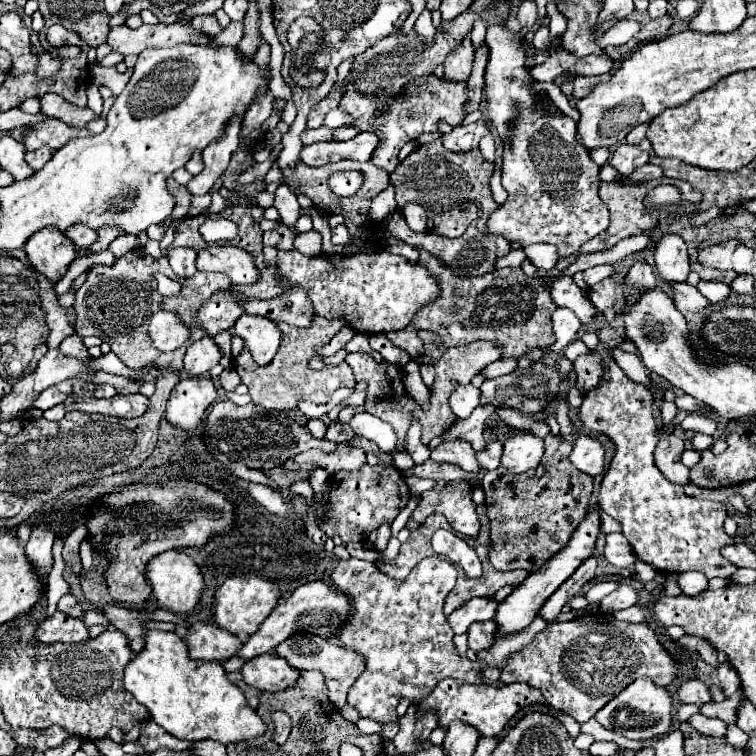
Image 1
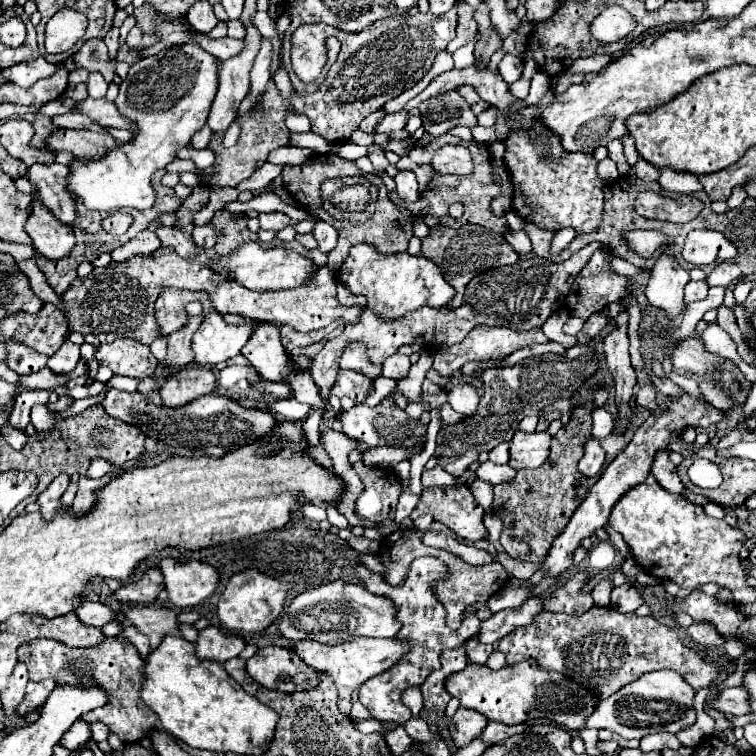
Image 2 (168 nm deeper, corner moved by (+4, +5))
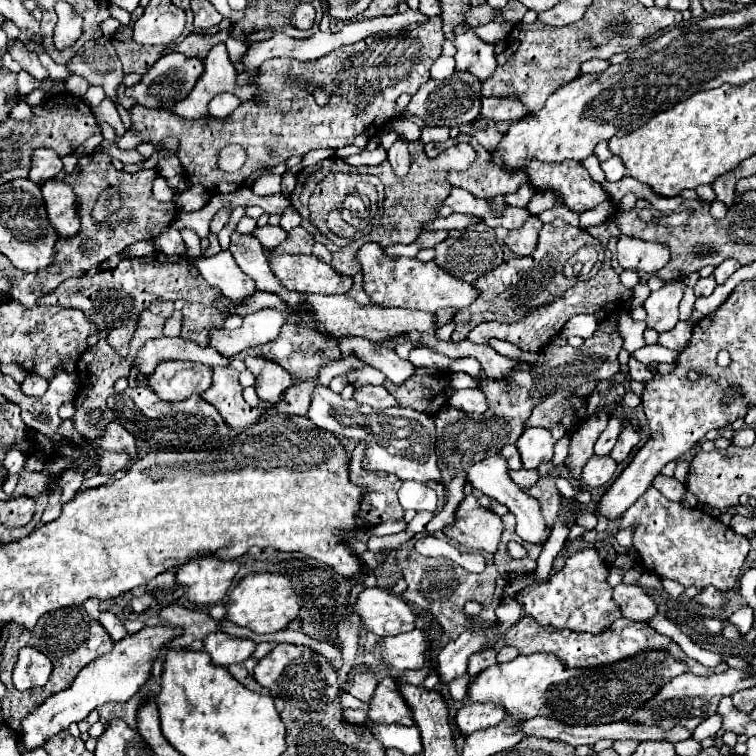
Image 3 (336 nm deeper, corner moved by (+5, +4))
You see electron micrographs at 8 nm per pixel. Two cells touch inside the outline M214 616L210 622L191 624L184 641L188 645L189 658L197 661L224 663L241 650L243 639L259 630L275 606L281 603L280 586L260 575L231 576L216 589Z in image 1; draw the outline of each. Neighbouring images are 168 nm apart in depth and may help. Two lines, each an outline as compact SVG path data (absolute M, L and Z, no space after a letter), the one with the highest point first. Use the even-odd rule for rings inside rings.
M260 575L231 576L216 589L213 622L232 635L245 638L259 630L275 606L281 603L280 586Z
M213 621L194 622L186 634L184 641L188 645L189 658L197 661L217 661L223 664L231 657L236 656L243 644L241 637L232 635L226 629L220 629Z

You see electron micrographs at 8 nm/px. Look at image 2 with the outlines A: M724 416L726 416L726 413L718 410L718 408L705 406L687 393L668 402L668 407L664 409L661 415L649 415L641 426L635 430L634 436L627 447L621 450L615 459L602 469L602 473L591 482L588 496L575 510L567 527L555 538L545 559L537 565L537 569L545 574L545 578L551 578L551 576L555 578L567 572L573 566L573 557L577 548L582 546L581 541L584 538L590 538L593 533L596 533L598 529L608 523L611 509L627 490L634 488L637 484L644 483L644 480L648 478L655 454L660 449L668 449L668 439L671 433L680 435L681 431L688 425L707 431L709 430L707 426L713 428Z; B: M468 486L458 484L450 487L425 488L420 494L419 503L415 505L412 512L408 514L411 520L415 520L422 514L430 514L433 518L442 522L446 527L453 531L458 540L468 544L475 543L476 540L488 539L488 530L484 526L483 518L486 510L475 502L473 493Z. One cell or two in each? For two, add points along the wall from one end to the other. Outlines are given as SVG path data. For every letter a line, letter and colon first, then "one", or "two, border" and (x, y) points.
A: one
B: one

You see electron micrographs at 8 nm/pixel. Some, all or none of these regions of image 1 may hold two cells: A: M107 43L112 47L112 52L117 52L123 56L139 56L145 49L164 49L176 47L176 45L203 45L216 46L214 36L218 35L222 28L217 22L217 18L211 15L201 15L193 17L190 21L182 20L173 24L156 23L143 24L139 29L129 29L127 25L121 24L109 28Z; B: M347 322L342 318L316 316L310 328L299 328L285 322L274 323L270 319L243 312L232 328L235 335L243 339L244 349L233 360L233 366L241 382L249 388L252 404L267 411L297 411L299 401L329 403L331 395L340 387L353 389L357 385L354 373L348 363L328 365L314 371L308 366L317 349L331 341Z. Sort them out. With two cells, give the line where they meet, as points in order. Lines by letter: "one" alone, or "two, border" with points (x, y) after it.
A: two, border (189, 22), (201, 29), (213, 38)
B: two, border (278, 323), (276, 325), (281, 334), (281, 341), (268, 364), (257, 364), (244, 348)

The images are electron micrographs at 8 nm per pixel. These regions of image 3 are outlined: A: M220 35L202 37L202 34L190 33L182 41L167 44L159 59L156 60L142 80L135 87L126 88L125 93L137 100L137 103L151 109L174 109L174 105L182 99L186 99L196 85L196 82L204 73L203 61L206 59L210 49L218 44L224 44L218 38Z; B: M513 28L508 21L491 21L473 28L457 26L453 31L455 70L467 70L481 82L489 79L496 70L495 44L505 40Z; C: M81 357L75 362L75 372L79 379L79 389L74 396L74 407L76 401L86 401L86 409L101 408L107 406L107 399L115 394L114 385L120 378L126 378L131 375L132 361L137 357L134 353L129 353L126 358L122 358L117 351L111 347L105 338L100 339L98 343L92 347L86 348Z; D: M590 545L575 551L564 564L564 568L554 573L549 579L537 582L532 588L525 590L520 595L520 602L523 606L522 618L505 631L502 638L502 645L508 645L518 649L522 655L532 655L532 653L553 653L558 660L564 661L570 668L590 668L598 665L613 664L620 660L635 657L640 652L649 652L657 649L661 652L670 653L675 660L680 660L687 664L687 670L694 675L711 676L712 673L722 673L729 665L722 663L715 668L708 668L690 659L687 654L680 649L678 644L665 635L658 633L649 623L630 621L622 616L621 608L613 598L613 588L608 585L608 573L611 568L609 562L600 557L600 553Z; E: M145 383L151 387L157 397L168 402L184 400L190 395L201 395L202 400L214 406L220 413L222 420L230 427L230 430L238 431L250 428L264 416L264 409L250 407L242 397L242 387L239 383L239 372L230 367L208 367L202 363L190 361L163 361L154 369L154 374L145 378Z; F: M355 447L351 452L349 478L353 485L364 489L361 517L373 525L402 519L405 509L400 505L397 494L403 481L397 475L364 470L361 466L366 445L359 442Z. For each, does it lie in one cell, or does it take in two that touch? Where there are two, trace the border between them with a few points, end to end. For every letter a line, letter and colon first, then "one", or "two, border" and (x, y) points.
A: two, border (161, 55), (169, 52), (181, 52), (187, 56), (194, 56), (202, 62)
B: two, border (472, 28), (483, 40), (494, 45)
C: one
D: two, border (524, 615), (528, 614), (543, 626), (593, 634), (602, 632), (622, 617)
E: two, border (211, 368), (211, 382), (200, 394)
F: one

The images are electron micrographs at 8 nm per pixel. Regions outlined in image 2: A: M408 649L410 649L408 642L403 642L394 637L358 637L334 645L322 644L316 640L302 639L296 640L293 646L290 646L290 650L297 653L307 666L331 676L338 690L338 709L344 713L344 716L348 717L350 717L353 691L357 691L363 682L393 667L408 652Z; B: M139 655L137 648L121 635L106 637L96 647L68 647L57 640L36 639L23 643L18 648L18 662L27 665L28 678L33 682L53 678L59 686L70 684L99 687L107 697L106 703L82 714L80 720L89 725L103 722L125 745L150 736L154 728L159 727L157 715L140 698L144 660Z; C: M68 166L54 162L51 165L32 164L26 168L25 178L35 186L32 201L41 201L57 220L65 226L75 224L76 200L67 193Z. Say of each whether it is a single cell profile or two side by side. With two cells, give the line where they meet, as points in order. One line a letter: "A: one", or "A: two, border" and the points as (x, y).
A: one
B: one
C: one

